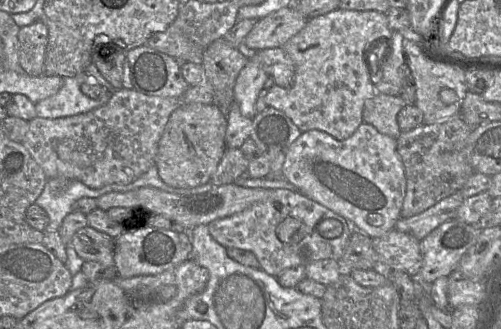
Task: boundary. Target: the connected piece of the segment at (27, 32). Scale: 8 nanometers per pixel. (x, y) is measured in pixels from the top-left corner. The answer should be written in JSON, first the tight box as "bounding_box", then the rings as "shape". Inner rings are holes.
{"bounding_box":[18,21,48,76],"shape":[[[36,21],[20,27],[18,32],[19,63],[29,76],[39,76],[44,71],[45,52],[48,43],[48,28],[44,21]]]}

